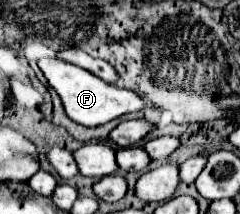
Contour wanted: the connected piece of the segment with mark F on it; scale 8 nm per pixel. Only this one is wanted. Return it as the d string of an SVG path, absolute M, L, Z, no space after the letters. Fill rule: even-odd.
M45 57L39 61L39 69L43 71L47 83L57 91L57 95L61 97L61 103L65 107L65 113L69 119L73 119L75 123L81 123L85 127L97 127L103 125L111 119L117 119L125 113L133 113L133 111L145 111L149 107L155 109L155 105L147 105L137 93L129 91L129 89L119 89L111 83L105 83L103 79L95 77L93 73L77 67L77 65L69 65L67 61L55 59L55 57Z

